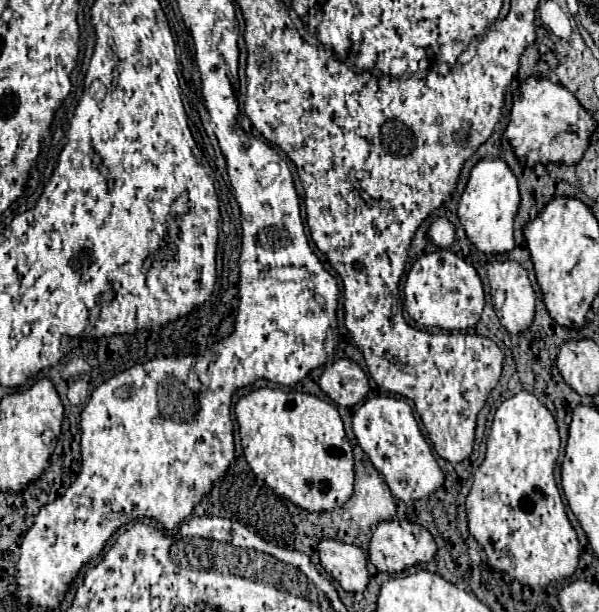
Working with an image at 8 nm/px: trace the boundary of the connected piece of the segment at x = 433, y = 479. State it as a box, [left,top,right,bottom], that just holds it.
[353,396,445,504]

